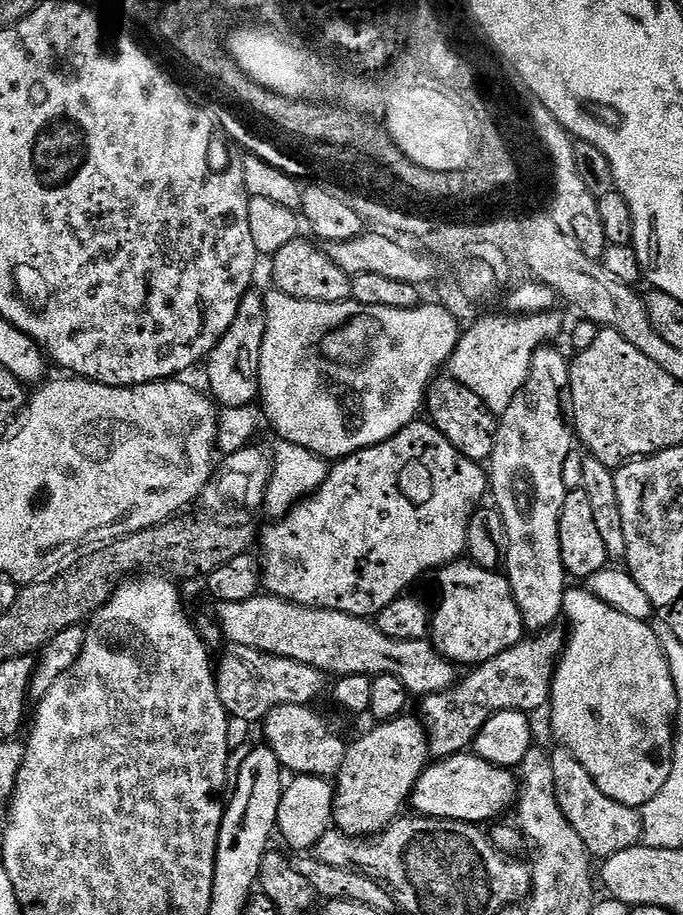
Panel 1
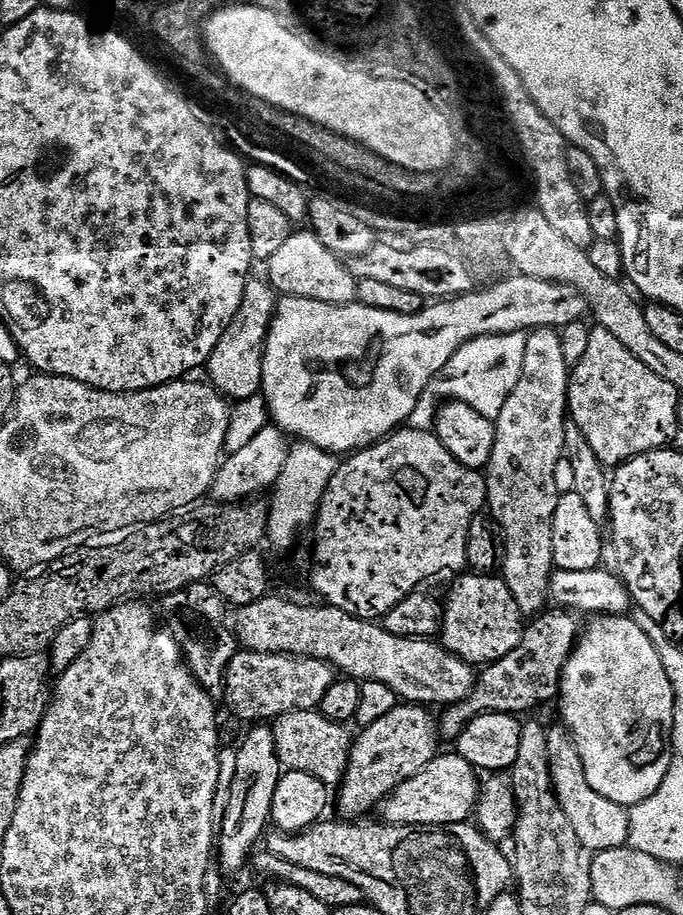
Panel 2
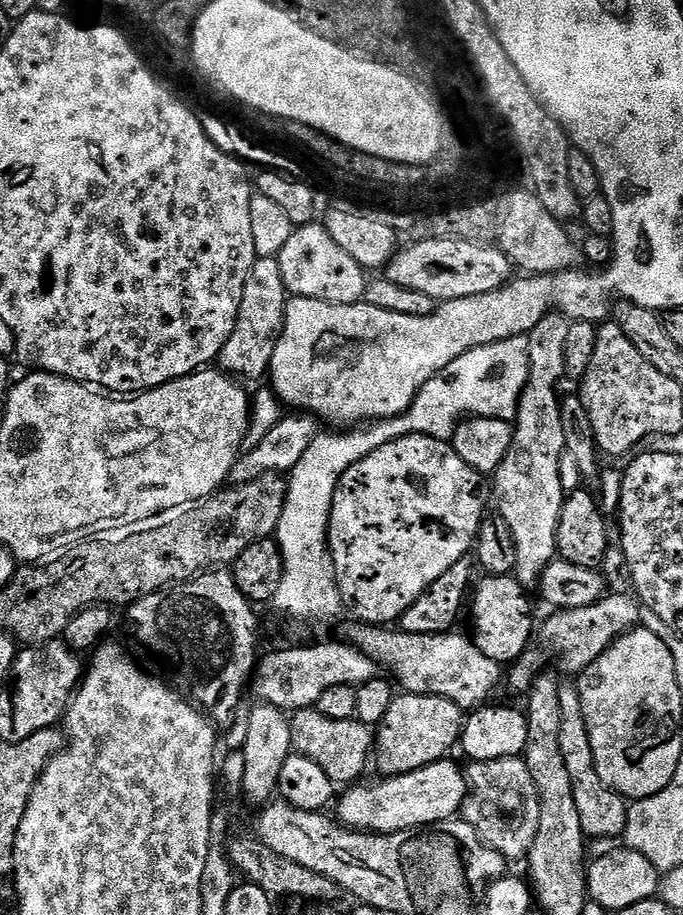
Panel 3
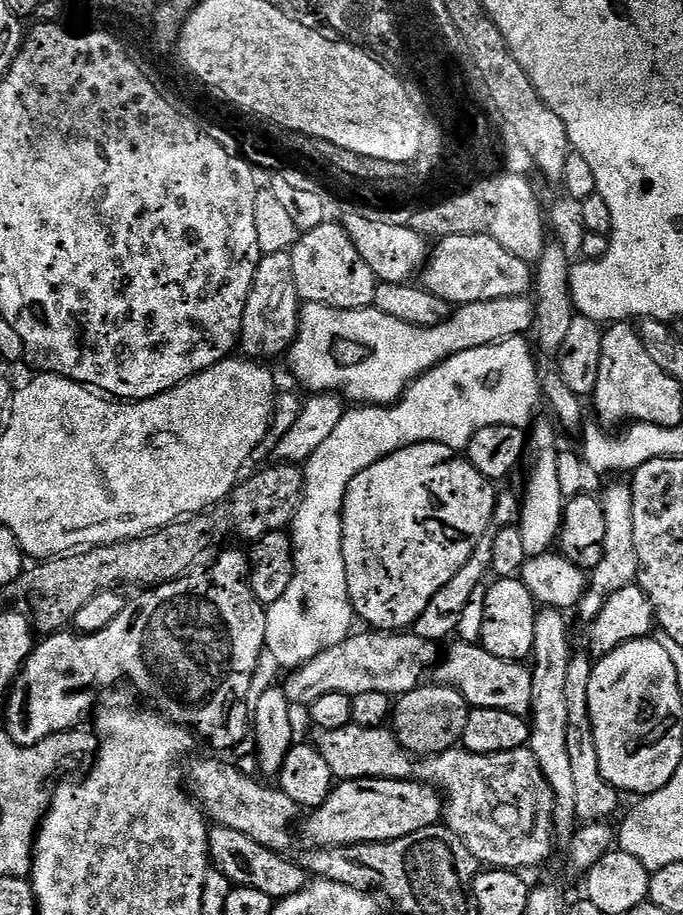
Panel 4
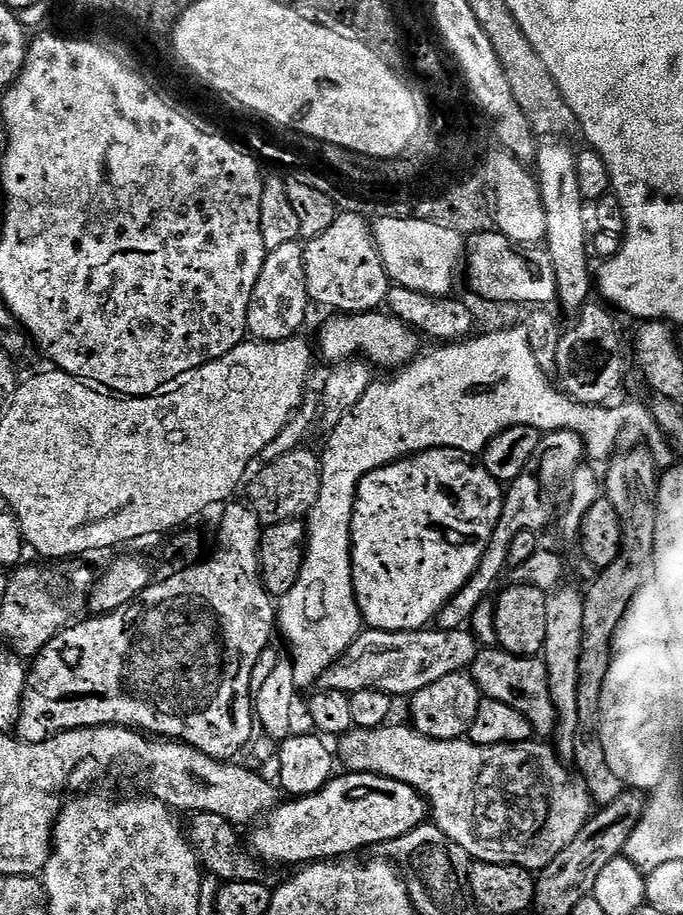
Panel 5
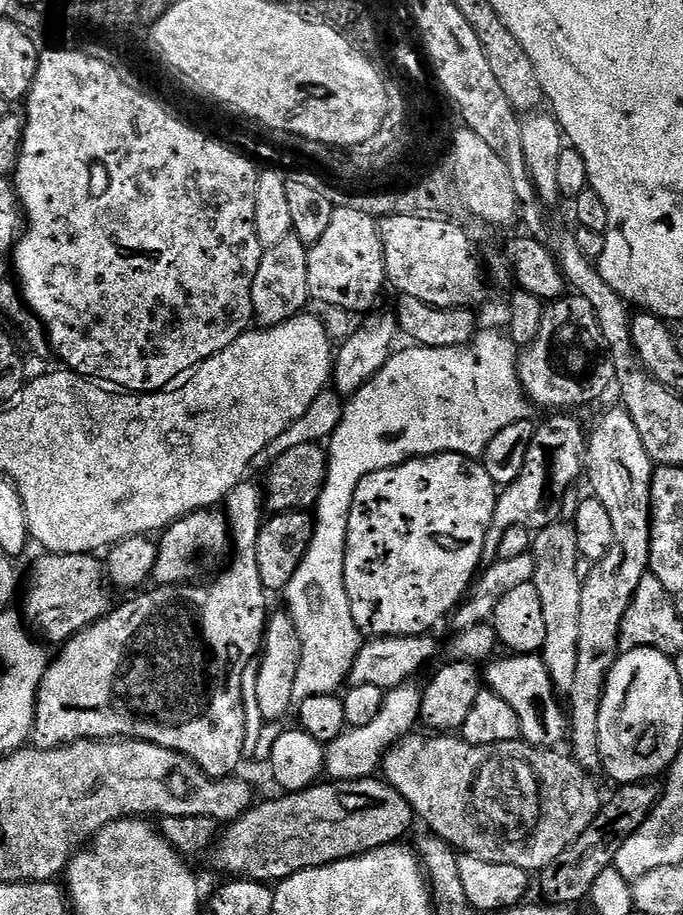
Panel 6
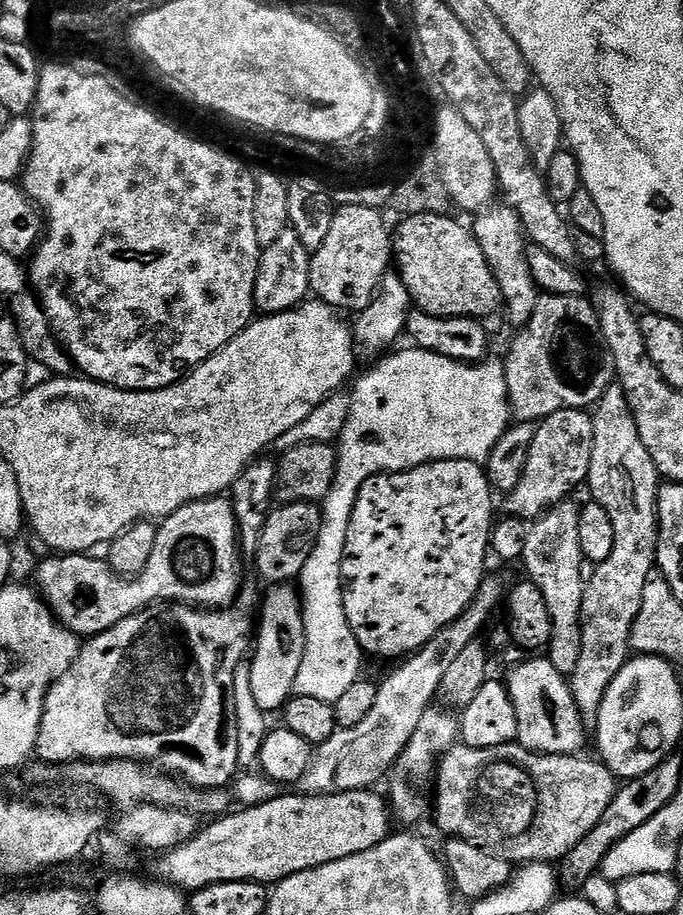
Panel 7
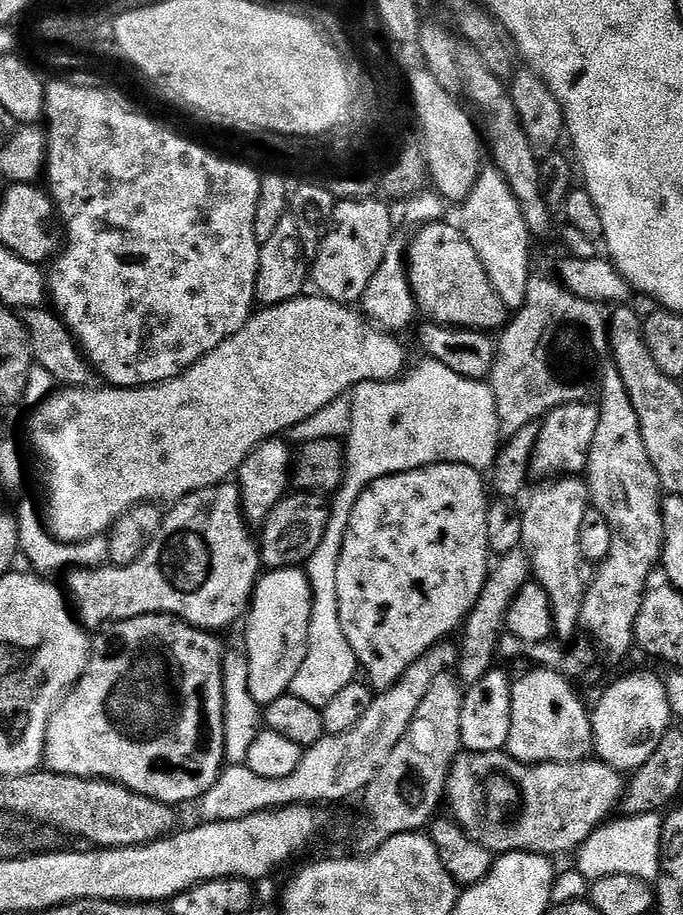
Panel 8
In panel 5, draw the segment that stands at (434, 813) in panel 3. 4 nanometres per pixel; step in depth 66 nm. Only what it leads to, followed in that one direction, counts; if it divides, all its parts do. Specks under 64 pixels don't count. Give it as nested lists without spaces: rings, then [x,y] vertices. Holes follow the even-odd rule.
[[[348,772],[343,775],[337,775],[329,780],[325,788],[314,794],[277,803],[276,807],[267,813],[266,818],[261,819],[251,829],[253,832],[249,834],[248,840],[246,839],[251,855],[264,866],[268,864],[307,866],[317,862],[332,862],[337,858],[348,858],[351,852],[360,852],[371,844],[387,845],[388,841],[397,840],[425,823],[426,802],[413,788],[365,772]]]

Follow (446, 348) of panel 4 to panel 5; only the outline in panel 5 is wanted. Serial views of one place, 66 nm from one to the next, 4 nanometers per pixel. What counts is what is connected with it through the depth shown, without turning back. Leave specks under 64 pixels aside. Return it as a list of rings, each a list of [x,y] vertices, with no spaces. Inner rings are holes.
[[[373,310],[355,314],[336,314],[331,318],[333,320],[326,321],[324,329],[320,332],[320,352],[330,360],[329,362],[355,361],[357,358],[366,358],[367,363],[376,368],[378,366],[396,370],[407,365],[417,355],[417,333],[411,328],[405,327],[391,314]]]

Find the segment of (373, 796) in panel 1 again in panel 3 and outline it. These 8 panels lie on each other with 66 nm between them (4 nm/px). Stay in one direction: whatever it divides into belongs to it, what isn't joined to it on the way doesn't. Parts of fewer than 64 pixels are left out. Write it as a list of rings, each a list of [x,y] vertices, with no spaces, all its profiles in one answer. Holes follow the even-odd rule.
[[[397,695],[396,701],[392,703],[390,711],[386,714],[386,718],[378,726],[378,733],[374,740],[375,767],[377,764],[384,771],[385,777],[401,776],[445,759],[451,753],[448,751],[459,745],[465,719],[465,713],[461,711],[460,707],[446,697]]]

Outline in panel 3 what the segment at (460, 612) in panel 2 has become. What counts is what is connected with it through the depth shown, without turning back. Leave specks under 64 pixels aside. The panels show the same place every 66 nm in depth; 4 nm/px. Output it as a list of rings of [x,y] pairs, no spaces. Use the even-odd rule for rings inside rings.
[[[489,575],[481,582],[480,589],[478,589],[478,584],[470,600],[472,628],[476,631],[476,634],[474,633],[475,644],[478,650],[486,654],[486,657],[492,658],[501,666],[511,665],[534,640],[532,604],[528,601],[523,587],[525,588],[525,585],[511,575]]]

